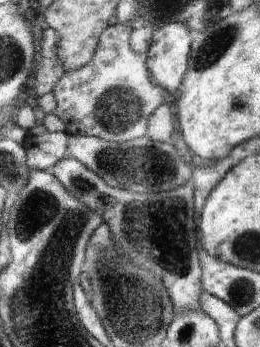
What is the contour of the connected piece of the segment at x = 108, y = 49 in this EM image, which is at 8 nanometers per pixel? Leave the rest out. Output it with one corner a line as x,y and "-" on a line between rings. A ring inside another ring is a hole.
130,24
108,25
102,31
96,54
84,67
68,71
53,90
59,100
57,113
64,120
70,135
90,135
105,141
125,143
144,136
153,112
162,103
170,101
165,90
153,83
149,76
147,60
129,44
133,29

